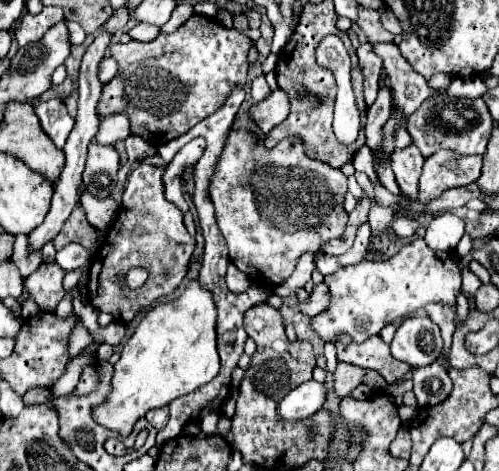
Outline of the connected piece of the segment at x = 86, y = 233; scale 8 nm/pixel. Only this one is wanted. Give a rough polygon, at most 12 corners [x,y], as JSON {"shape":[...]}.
{"shape":[[76,206],[52,240],[60,250],[70,242],[96,248],[96,228]]}

